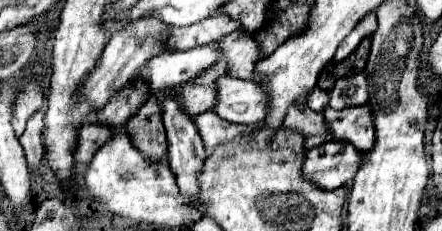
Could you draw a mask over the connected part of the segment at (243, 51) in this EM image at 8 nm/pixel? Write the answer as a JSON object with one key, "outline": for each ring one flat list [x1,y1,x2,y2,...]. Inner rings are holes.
{"outline":[[237,30,225,36,221,42,217,42,221,58,231,64,231,76,251,82,263,82,259,74,255,74,255,62,263,58,259,54,259,46,255,46,253,34,247,34,247,30]]}

